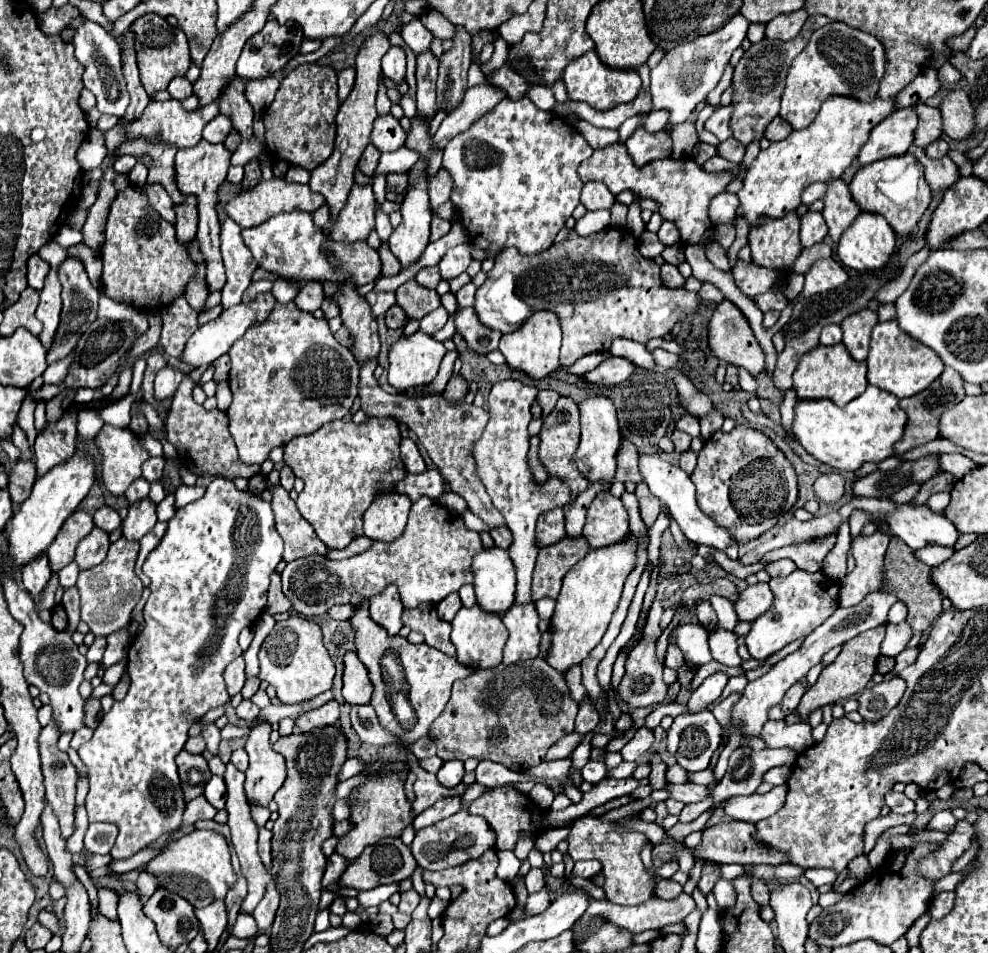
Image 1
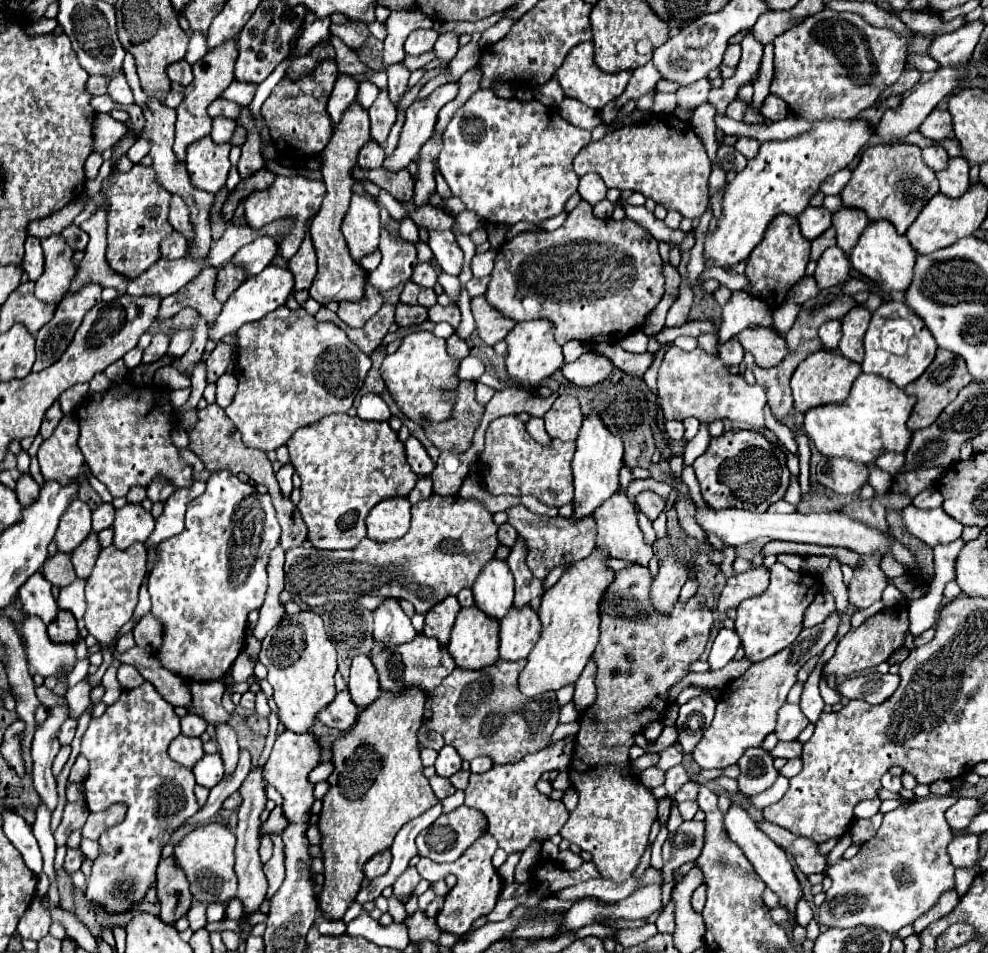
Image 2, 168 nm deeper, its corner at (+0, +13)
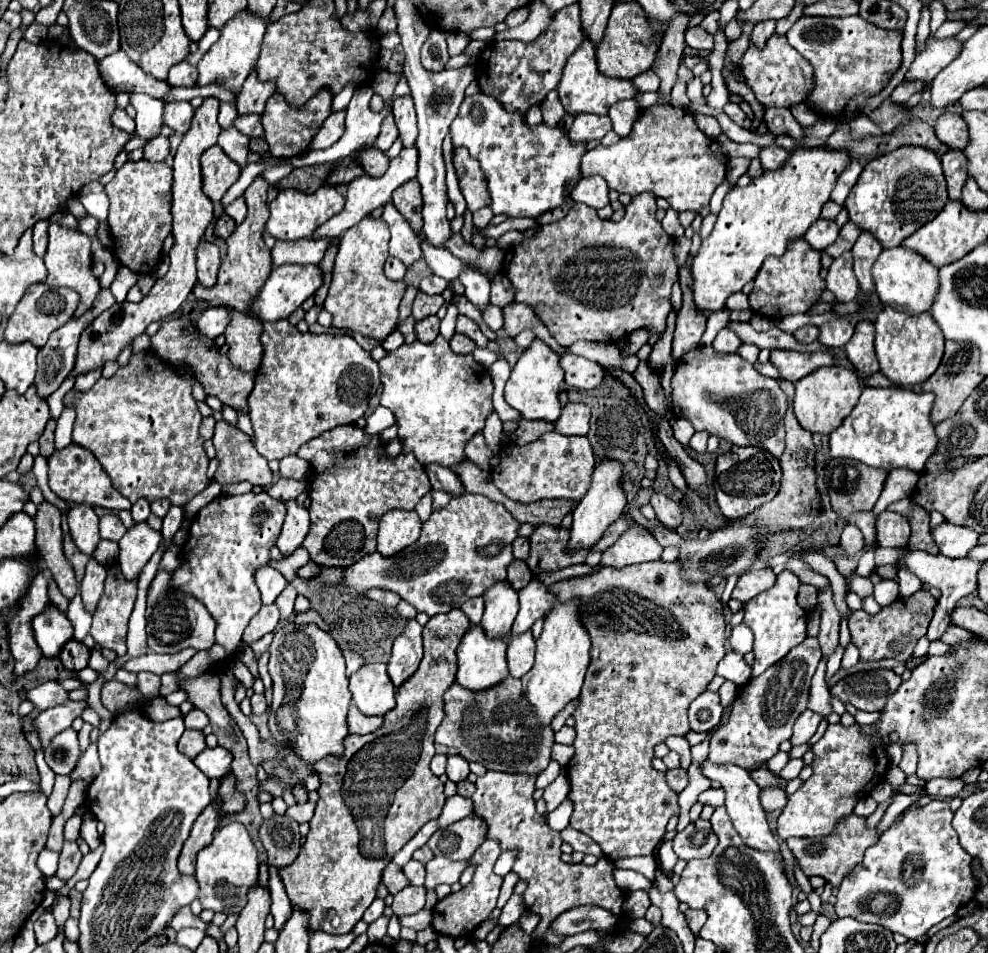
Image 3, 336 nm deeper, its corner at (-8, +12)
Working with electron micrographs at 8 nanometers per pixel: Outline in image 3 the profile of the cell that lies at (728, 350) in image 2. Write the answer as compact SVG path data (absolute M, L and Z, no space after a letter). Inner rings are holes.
M722 329L718 331L718 335L712 341L712 347L720 353L736 353L736 349L740 347L740 339L732 329Z

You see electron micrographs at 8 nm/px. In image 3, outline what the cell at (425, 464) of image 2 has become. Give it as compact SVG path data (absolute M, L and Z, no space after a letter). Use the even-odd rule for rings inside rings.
M432 463L432 467L426 467L426 473L430 477L432 489L448 491L452 497L462 497L466 493L460 479L456 479L456 475L448 467L440 467Z

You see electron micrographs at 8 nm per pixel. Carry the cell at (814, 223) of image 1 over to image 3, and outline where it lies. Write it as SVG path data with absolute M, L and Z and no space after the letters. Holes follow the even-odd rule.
M818 219L804 235L804 239L808 241L808 245L816 251L824 251L828 245L832 245L838 237L838 225L834 221L828 219Z

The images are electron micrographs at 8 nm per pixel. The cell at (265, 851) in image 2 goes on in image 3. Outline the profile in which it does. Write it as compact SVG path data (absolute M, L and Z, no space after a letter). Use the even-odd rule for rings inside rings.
M270 867L270 897L272 897L272 917L274 917L274 927L278 931L282 931L284 923L288 921L290 913L292 913L292 905L290 905L290 899L280 883L280 877L278 877L278 869L276 867Z

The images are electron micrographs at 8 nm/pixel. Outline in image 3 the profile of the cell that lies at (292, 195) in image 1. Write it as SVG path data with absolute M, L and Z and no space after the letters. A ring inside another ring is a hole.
M330 185L320 187L320 191L316 191L312 195L304 195L302 191L296 191L296 189L284 189L270 203L270 219L266 223L266 231L270 235L274 235L276 239L296 241L296 239L312 235L312 231L320 223L324 223L324 219L330 219L332 215L336 215L336 211L340 211L340 207L344 207L344 197Z

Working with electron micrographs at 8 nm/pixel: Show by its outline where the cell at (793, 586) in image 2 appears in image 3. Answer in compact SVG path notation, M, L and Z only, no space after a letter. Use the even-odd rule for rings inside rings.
M784 571L778 575L778 581L772 589L760 593L752 601L744 605L746 615L744 623L754 631L754 665L752 665L752 677L758 677L764 669L778 663L792 647L800 645L806 639L806 619L808 611L800 609L796 603L798 595L798 577L792 571Z

